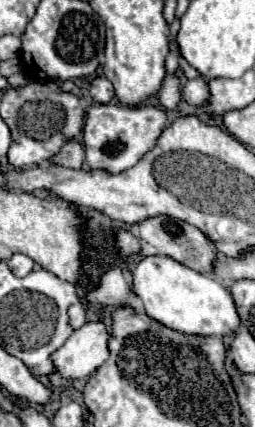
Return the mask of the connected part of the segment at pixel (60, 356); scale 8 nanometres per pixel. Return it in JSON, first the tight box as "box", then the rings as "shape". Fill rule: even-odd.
{"box":[52,320,108,378],"shape":[[[102,320],[86,322],[78,328],[54,354],[52,362],[64,378],[88,378],[98,366],[106,362],[108,330]]]}

